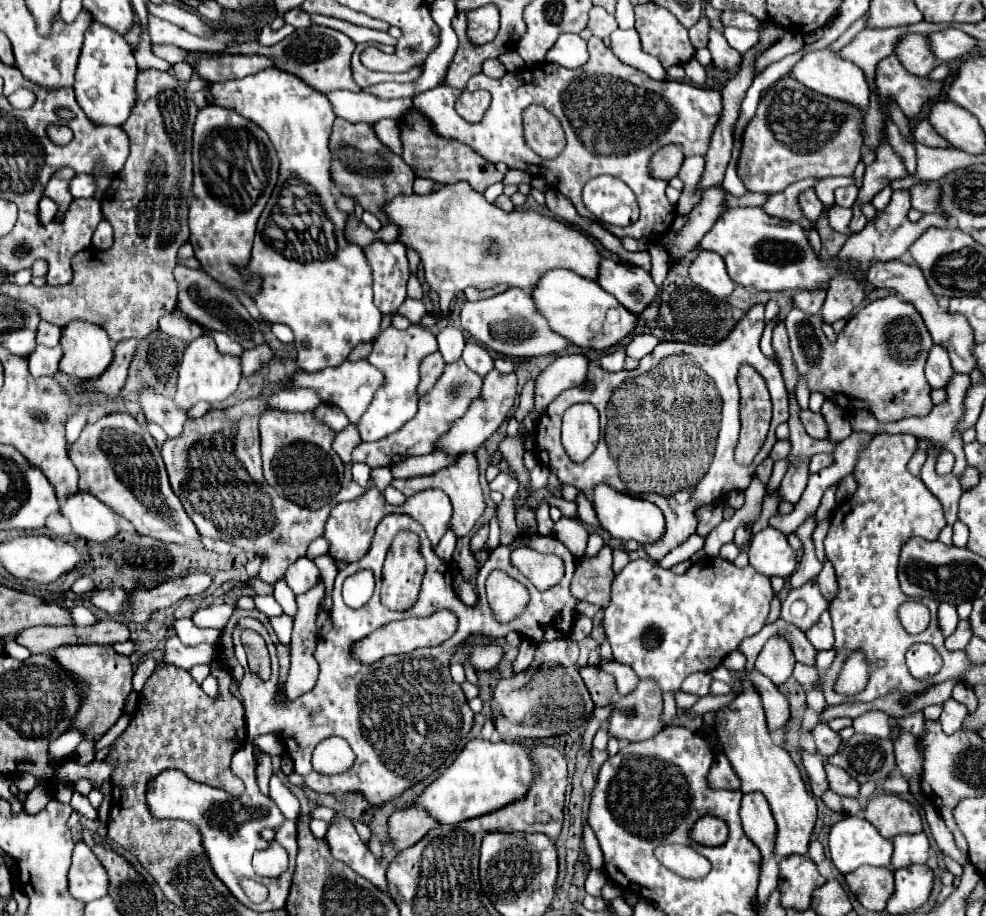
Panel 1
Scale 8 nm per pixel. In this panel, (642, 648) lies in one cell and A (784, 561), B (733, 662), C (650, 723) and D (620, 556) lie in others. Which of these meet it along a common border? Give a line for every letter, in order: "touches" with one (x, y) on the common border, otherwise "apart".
A: touches (759, 571)
B: touches (726, 654)
C: touches (655, 680)
D: touches (622, 568)

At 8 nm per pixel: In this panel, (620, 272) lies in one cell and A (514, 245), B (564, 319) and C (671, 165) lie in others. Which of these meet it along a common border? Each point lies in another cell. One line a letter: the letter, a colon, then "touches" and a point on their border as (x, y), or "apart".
A: touches (598, 268)
B: touches (615, 298)
C: apart

